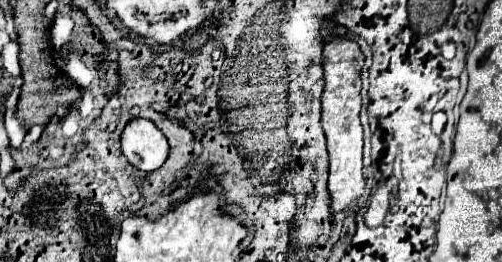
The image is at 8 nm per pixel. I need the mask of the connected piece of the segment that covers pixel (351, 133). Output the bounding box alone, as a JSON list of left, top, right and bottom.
[322,37,364,213]

